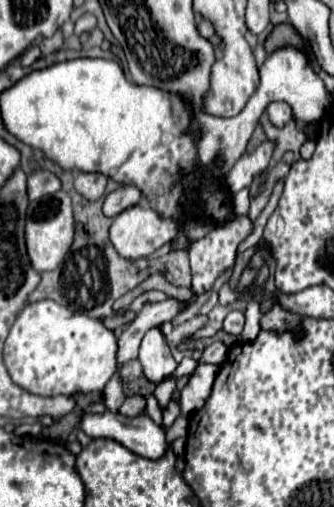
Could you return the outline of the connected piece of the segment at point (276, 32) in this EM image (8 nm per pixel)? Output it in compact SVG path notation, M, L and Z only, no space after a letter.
M282 22L282 24L276 24L274 30L268 34L266 42L264 42L264 48L266 52L274 52L276 48L282 48L282 46L294 46L298 50L306 50L308 52L308 44L306 40L298 34L298 30L290 24L290 22Z

